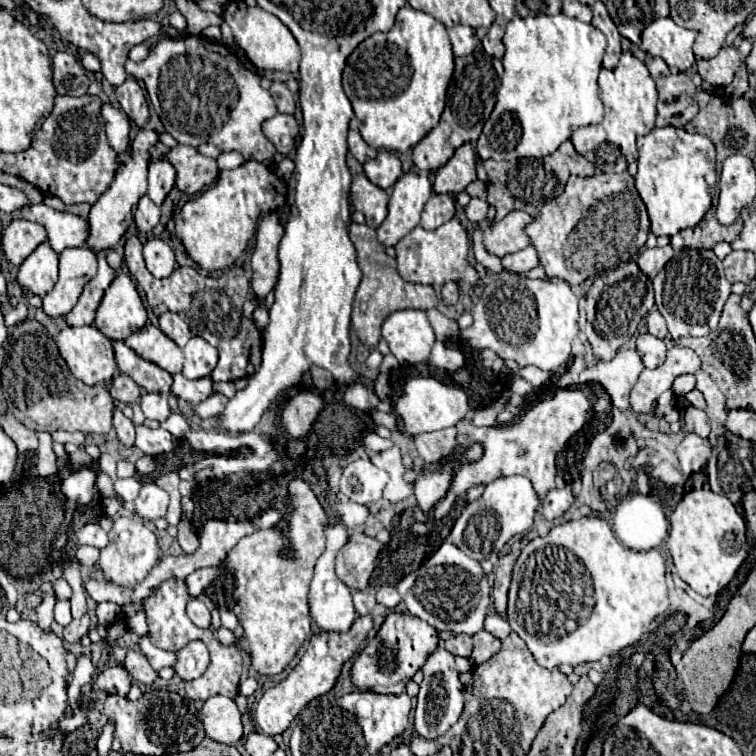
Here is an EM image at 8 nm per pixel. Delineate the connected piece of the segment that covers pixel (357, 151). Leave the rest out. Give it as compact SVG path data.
M351 130L349 132L349 152L355 156L355 160L359 160L361 164L375 158L377 156L377 150L371 148L357 130Z

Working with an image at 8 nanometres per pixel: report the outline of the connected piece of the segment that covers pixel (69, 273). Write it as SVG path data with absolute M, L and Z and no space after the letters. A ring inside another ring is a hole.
M85 246L71 250L71 254L61 254L59 280L43 300L45 312L49 316L65 316L71 312L83 292L83 286L97 274L97 256L93 250Z

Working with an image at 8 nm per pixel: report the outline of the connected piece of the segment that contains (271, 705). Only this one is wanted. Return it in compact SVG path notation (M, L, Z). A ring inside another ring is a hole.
M363 616L363 618L357 618L355 624L351 626L349 632L345 634L337 634L337 632L319 632L319 634L313 634L311 640L309 640L309 646L305 650L305 654L301 656L299 664L289 672L289 676L279 682L277 686L265 690L263 698L257 702L257 708L255 708L255 720L257 720L257 726L269 734L269 736L277 736L277 734L283 734L289 724L295 720L295 716L315 698L327 694L333 686L335 686L335 680L339 678L339 672L341 672L341 666L357 652L357 638L359 636L359 644L367 638L369 630L373 628L373 620L371 616Z

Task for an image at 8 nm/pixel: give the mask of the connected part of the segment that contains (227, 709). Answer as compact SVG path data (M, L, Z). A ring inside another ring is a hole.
M217 694L203 702L201 722L203 722L205 736L215 742L237 744L243 736L241 712L237 704L227 696Z

